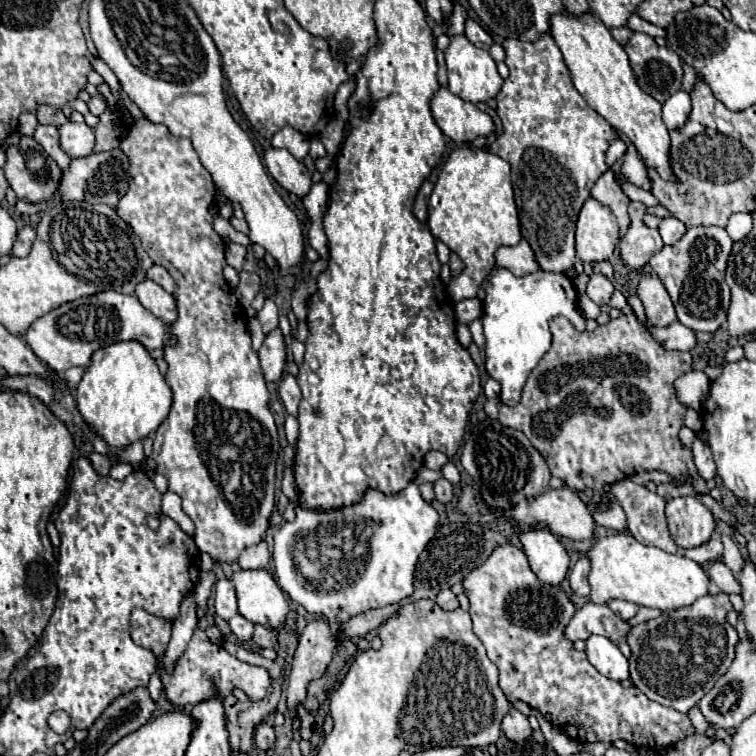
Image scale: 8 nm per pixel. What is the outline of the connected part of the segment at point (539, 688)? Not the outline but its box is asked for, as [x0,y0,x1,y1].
[462,544,694,750]

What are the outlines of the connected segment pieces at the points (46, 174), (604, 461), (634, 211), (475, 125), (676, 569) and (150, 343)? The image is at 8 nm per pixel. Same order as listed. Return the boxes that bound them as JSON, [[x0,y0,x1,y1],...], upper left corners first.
[[4,136,62,204],[500,312,708,494],[618,202,664,270],[432,88,494,144],[586,534,710,610],[24,292,176,374]]

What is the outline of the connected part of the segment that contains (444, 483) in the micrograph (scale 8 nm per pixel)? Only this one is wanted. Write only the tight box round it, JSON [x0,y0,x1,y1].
[434,478,454,504]

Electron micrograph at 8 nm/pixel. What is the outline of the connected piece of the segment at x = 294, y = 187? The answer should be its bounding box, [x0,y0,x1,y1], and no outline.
[264,148,312,198]

